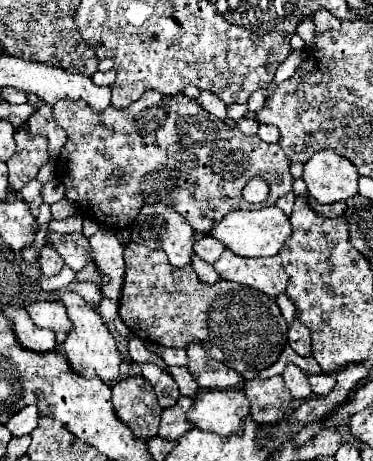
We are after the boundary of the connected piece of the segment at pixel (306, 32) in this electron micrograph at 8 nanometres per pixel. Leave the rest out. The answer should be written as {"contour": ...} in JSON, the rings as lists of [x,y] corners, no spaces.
{"contour":[[[307,16],[296,30],[296,33],[302,38],[305,44],[313,40],[314,32],[315,27],[310,16]]]}

